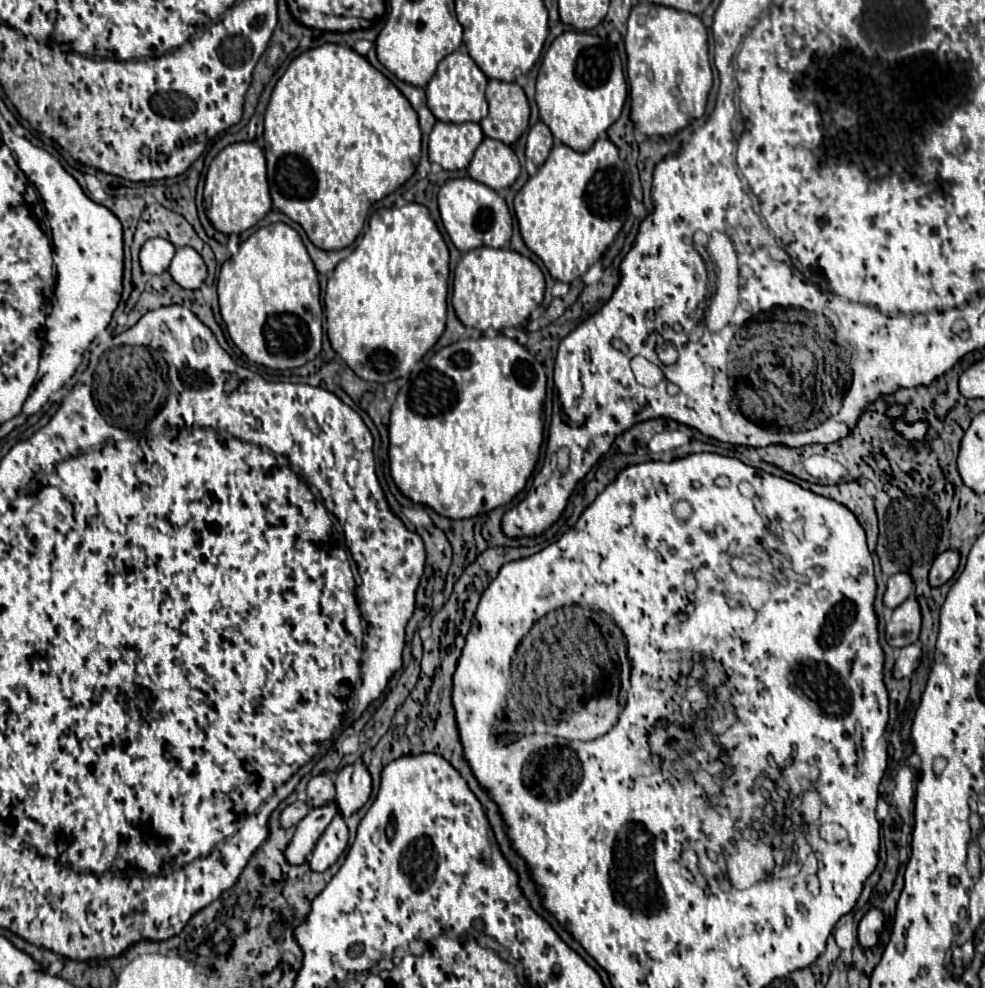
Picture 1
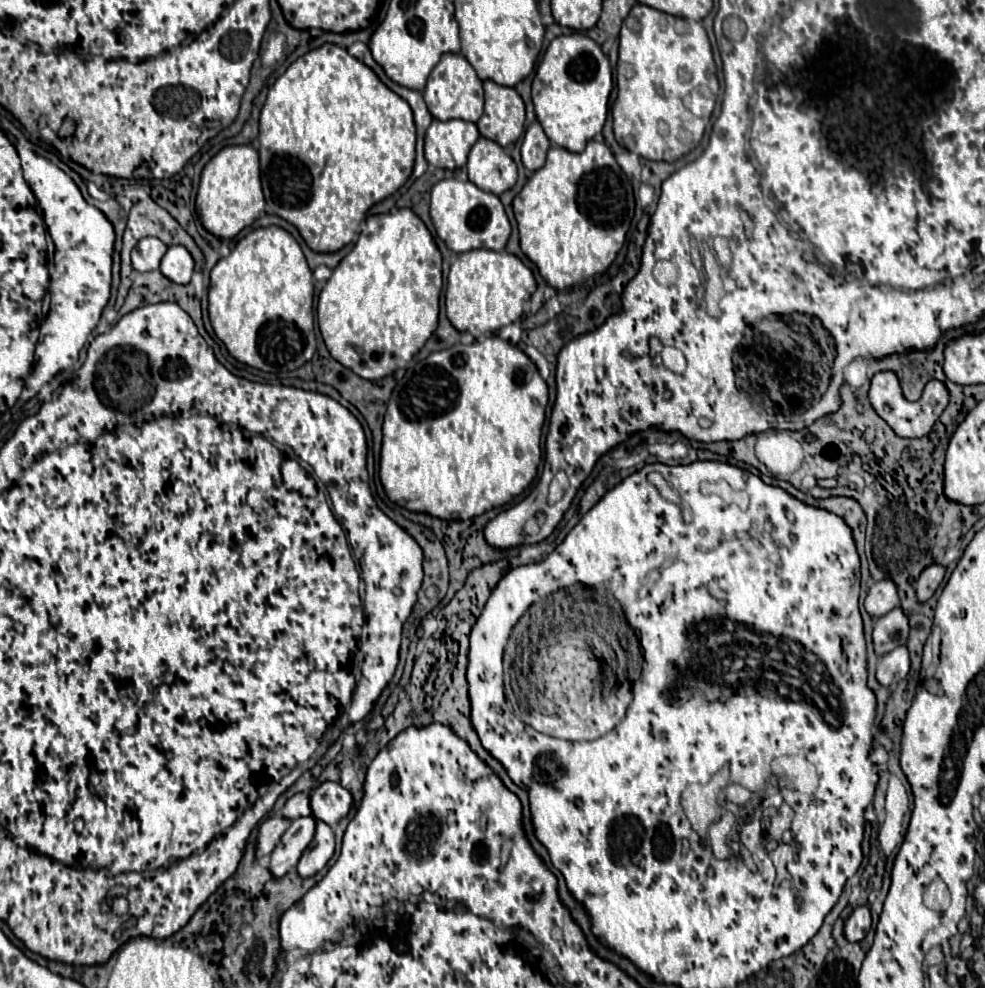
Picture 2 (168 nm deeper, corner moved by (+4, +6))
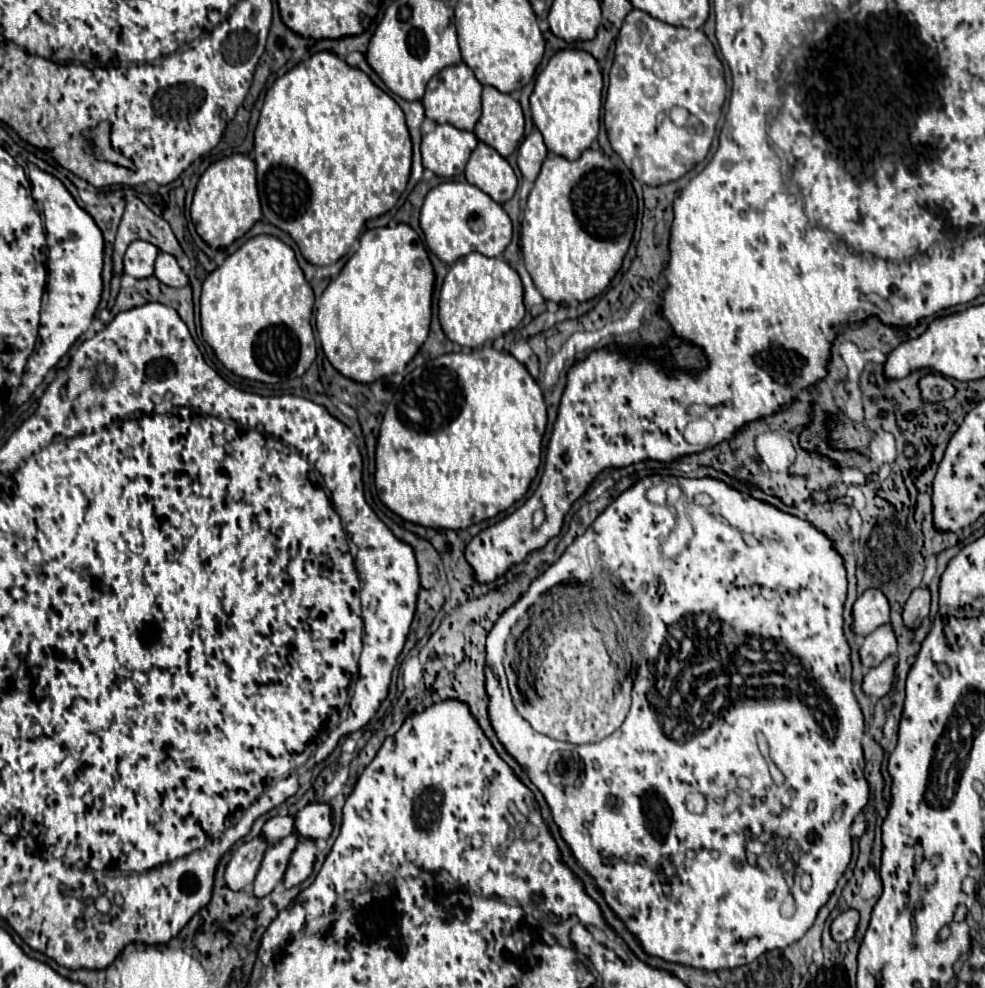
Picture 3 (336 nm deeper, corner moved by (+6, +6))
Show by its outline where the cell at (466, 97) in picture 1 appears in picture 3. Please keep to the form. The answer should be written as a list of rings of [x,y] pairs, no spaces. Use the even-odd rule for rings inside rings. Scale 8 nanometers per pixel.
[[[464,62],[460,64],[452,64],[446,66],[444,70],[440,70],[426,86],[426,94],[422,98],[426,116],[438,124],[454,124],[456,128],[462,130],[474,130],[474,124],[478,122],[482,108],[480,102],[482,100],[482,84],[476,80],[472,68],[468,68]]]

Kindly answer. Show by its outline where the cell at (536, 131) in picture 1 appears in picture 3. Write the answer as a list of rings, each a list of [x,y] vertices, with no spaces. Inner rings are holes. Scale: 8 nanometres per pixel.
[[[534,130],[532,134],[528,134],[522,140],[522,144],[518,148],[518,168],[526,180],[530,180],[530,182],[536,180],[546,154],[548,154],[548,150],[546,150],[542,134],[538,130]]]

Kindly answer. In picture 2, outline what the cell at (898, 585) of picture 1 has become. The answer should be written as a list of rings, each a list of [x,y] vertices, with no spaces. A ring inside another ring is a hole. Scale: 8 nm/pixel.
[[[882,580],[878,584],[874,584],[868,590],[868,596],[864,600],[864,608],[866,612],[876,620],[880,616],[884,616],[886,612],[894,610],[898,604],[898,592],[896,592],[896,584],[892,580]]]

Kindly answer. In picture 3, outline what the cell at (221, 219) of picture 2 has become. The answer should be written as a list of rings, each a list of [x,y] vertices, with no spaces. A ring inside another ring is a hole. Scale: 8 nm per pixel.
[[[232,154],[210,164],[198,180],[190,218],[202,240],[214,248],[226,248],[234,240],[242,238],[262,218],[254,160],[246,154]]]

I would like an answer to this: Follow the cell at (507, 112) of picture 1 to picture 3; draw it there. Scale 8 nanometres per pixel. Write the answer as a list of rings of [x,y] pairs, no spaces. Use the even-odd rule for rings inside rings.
[[[484,86],[482,116],[474,128],[474,134],[506,158],[518,148],[524,136],[524,114],[520,104],[510,94]]]

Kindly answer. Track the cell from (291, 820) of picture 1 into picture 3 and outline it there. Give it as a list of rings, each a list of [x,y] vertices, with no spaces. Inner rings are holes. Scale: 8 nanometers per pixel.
[[[262,834],[244,842],[242,846],[238,846],[238,850],[232,854],[232,860],[228,862],[226,874],[224,874],[228,888],[242,890],[254,882],[266,848],[268,848],[268,840]]]

